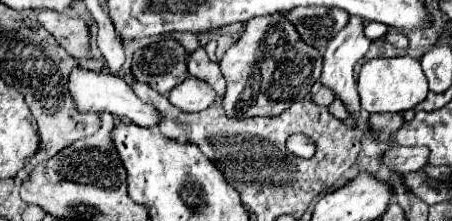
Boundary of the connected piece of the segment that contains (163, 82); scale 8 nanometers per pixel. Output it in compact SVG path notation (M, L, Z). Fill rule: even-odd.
M175 39L149 43L147 47L135 51L133 63L131 63L131 73L137 81L147 83L151 89L155 89L157 93L167 97L173 87L177 87L179 83L183 83L187 79L187 51Z

